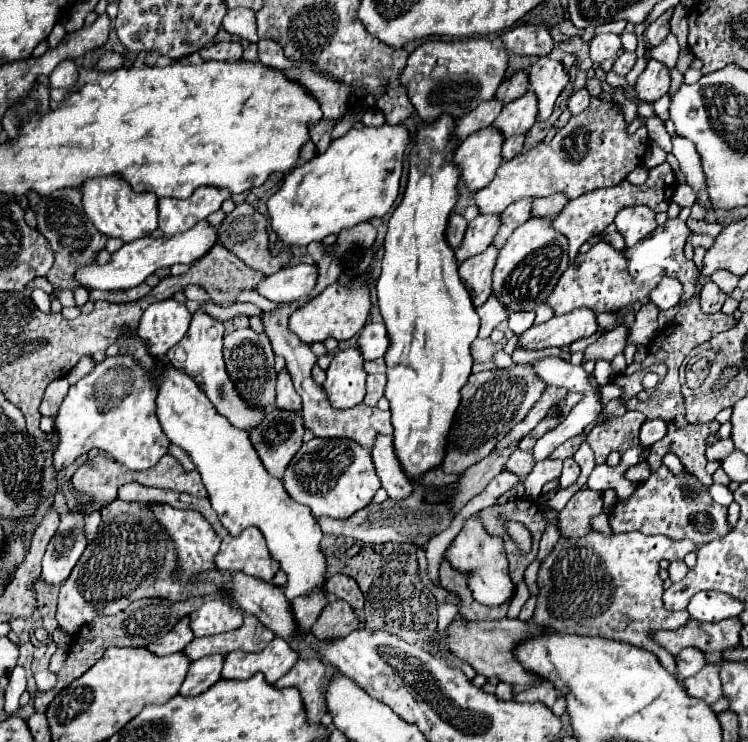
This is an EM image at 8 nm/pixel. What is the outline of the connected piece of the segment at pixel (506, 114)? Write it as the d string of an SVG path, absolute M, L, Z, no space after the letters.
M524 93L520 99L504 105L502 113L496 117L496 129L504 133L504 137L526 133L536 123L536 95Z

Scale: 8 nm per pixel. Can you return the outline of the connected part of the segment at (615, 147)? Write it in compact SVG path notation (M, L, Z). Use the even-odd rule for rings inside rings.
M592 97L590 105L576 117L570 117L570 121L566 123L566 127L562 127L552 143L538 143L536 147L516 155L516 159L512 161L504 161L498 171L496 177L492 179L492 183L480 191L476 191L474 201L480 209L480 213L502 213L510 203L524 199L524 197L548 197L550 193L556 191L564 191L568 195L568 199L576 199L592 189L598 187L612 187L618 185L620 181L626 179L626 175L642 165L644 153L650 146L648 131L645 125L641 126L635 133L628 133L628 123L624 119L624 111L616 105L610 105L608 101L600 99L600 97Z

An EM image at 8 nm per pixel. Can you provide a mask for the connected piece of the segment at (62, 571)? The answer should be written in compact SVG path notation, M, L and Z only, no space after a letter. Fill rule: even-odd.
M82 507L72 509L68 515L62 515L60 527L48 543L42 561L42 581L48 585L62 585L86 547L80 513Z

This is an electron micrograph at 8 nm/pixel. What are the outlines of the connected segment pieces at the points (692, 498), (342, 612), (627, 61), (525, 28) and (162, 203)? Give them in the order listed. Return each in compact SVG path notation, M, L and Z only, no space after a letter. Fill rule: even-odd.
M662 465L644 483L636 487L630 499L618 501L618 505L610 515L610 527L614 533L640 531L644 535L662 533L670 539L690 539L700 547L732 531L726 517L728 517L728 509L724 505L714 503L708 493L700 491L700 483L696 477L690 475L686 483L686 477L678 477Z
M332 599L314 623L312 633L320 639L336 639L348 635L352 629L358 629L360 623L362 619L356 611L352 611L352 607L348 607L348 603L342 599Z
M624 51L616 61L614 61L614 67L612 67L612 71L616 73L616 75L620 75L620 77L624 77L630 69L632 69L632 65L634 65L634 61L636 61L636 57L632 55L632 53L628 53L628 51Z
M520 25L506 31L502 37L506 51L526 57L542 57L552 51L552 37L544 25Z
M200 187L188 199L158 199L158 229L164 237L184 233L192 229L198 221L204 221L210 213L218 211L220 205L230 197L226 189Z

